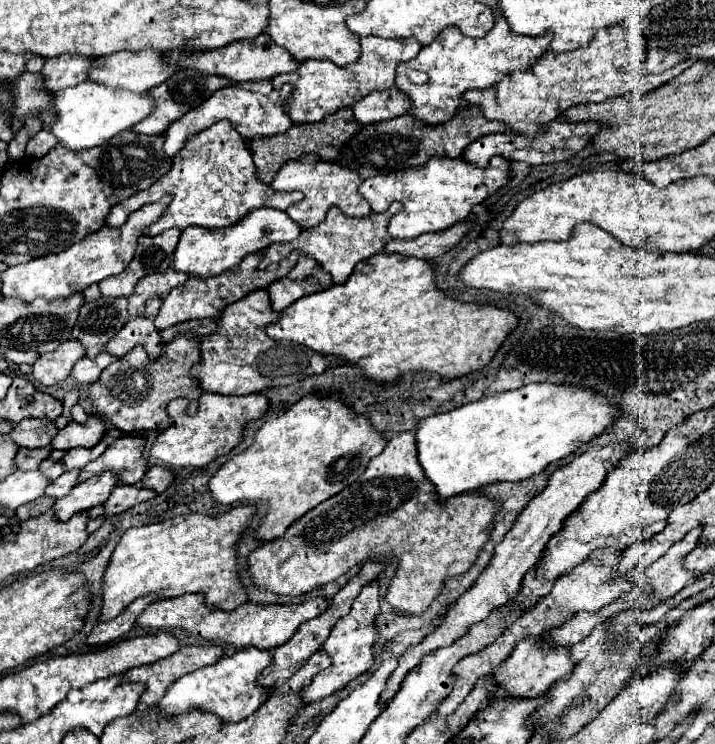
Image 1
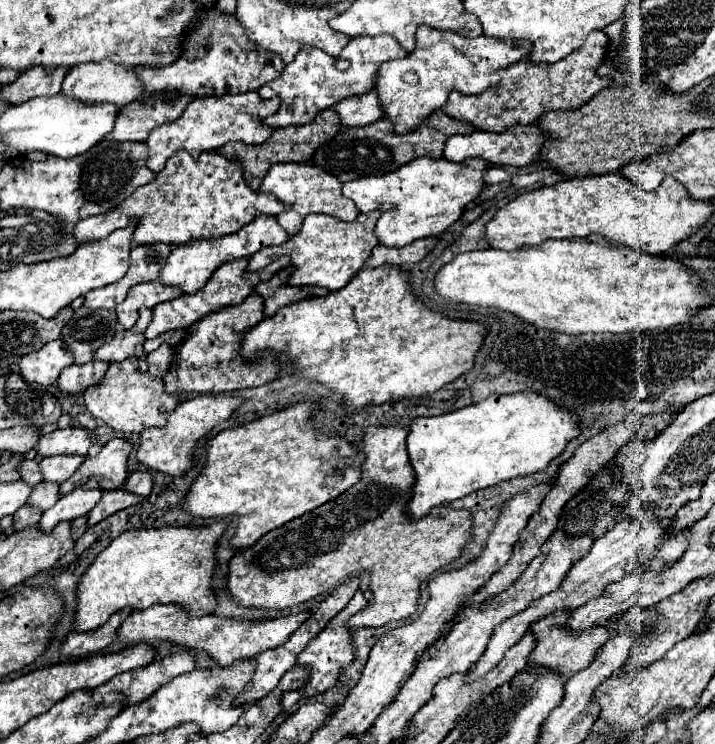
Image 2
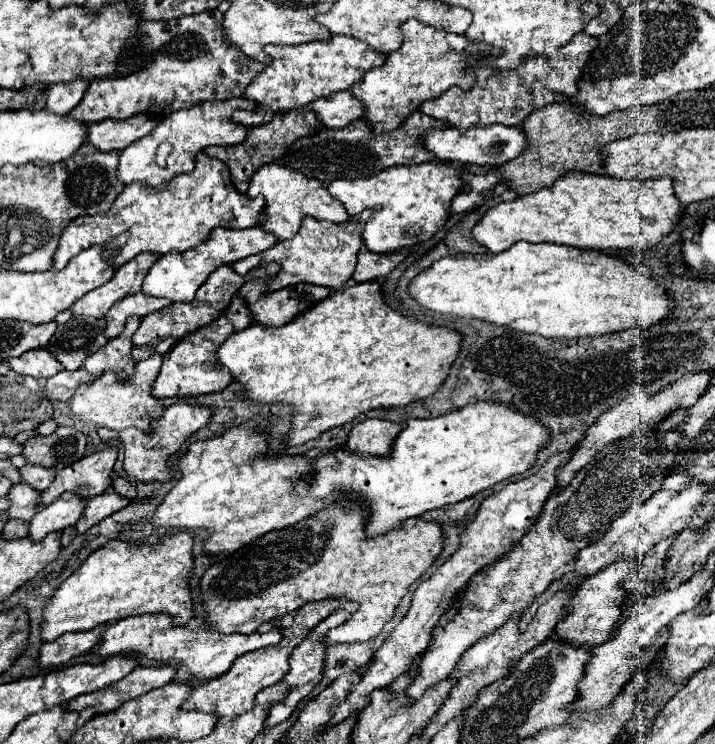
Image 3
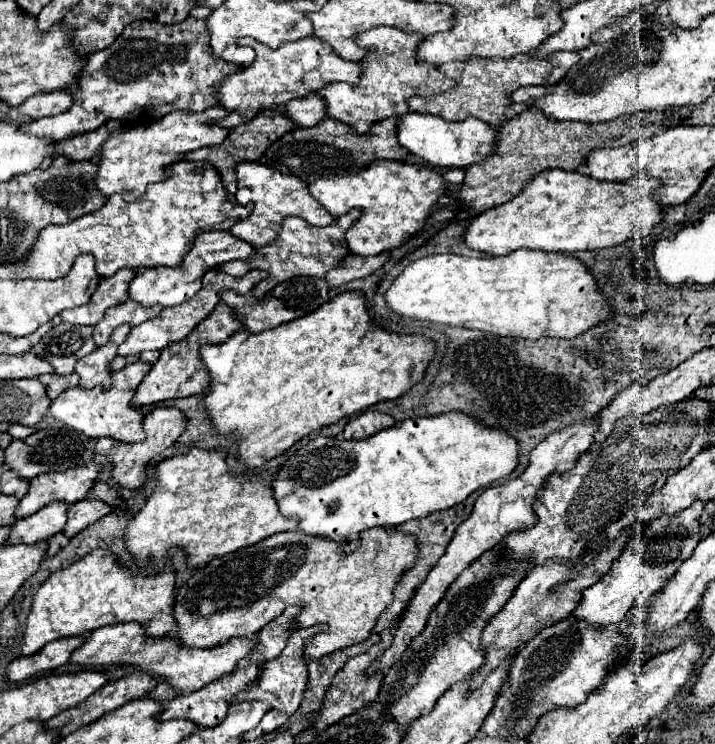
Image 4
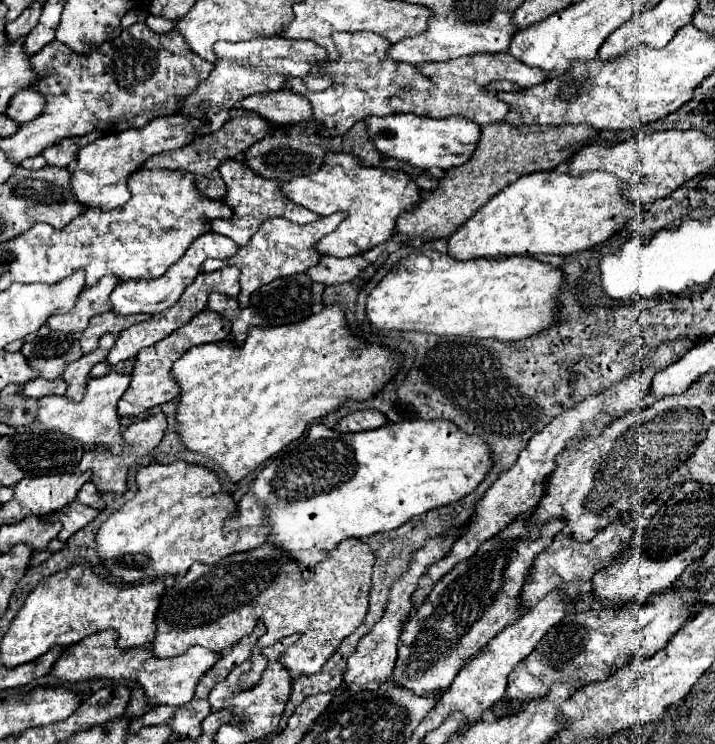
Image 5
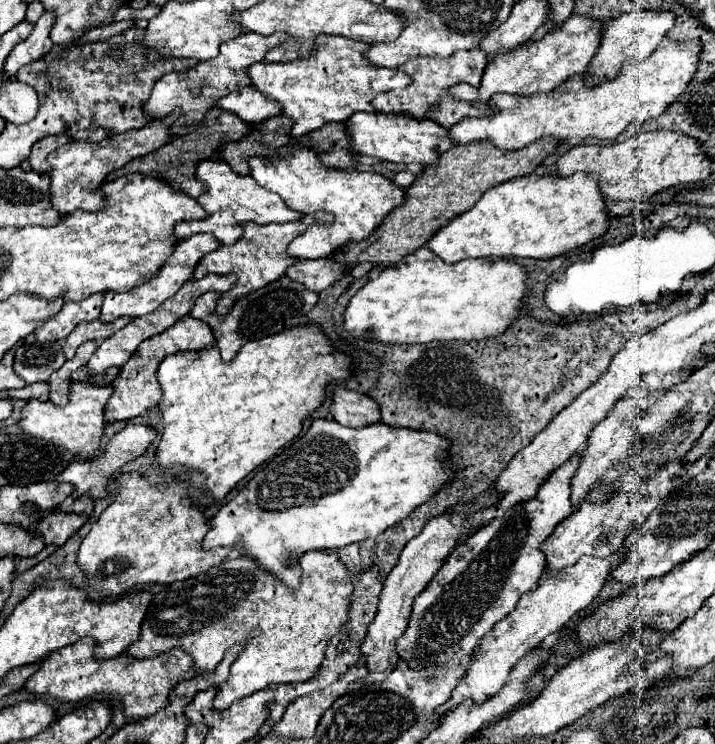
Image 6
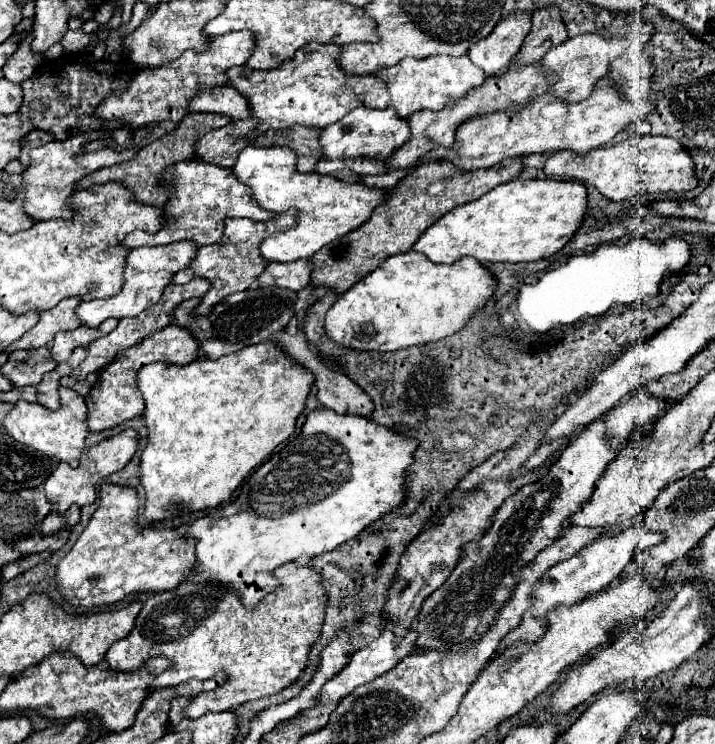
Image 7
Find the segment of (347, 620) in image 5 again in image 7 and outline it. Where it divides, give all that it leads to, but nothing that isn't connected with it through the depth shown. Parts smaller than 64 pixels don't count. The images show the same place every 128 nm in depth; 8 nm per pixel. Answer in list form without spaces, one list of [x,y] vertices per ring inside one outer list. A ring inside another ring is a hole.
[[[290,562],[274,574],[282,578],[282,586],[262,598],[254,608],[246,608],[232,588],[210,584],[202,576],[194,582],[186,580],[172,590],[152,594],[144,602],[130,636],[112,644],[106,662],[112,670],[132,672],[148,658],[170,658],[174,666],[156,676],[153,681],[156,689],[173,687],[191,678],[206,680],[226,670],[230,678],[224,686],[196,696],[186,708],[188,718],[236,710],[248,700],[278,694],[306,670],[308,652],[320,638],[328,594],[324,592],[322,576],[306,564]]]

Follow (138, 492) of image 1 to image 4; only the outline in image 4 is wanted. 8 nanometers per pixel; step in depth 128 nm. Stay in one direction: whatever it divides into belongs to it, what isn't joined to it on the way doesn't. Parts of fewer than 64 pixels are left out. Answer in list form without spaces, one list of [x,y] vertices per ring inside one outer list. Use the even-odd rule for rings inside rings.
[[[86,498],[86,500],[80,500],[76,504],[70,506],[70,512],[68,512],[68,524],[64,528],[64,534],[68,538],[76,536],[80,530],[88,528],[90,524],[94,524],[96,520],[100,520],[102,516],[110,514],[114,508],[110,504],[104,504],[102,500],[98,498]]]

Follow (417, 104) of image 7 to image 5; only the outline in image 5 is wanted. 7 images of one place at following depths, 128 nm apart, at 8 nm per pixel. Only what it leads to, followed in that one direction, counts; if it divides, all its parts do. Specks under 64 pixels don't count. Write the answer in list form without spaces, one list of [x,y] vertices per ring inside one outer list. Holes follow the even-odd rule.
[[[504,52],[504,54],[472,54],[472,56],[448,60],[448,62],[428,62],[428,64],[418,66],[418,70],[434,82],[432,92],[428,92],[430,102],[434,100],[434,112],[426,112],[424,116],[430,116],[430,118],[466,116],[480,126],[486,126],[492,122],[502,122],[510,110],[510,106],[506,102],[500,102],[496,98],[494,90],[486,90],[488,84],[492,84],[494,80],[510,80],[520,88],[528,88],[528,86],[540,84],[548,76],[548,72],[544,72],[540,68],[530,68],[530,66],[522,64],[520,60],[516,60],[508,52]]]

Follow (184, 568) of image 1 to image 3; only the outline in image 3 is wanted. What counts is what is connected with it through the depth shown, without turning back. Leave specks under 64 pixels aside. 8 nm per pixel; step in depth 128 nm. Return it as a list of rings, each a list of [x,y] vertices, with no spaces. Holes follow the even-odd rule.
[[[178,532],[164,536],[156,546],[152,544],[136,544],[126,540],[110,540],[104,548],[96,550],[92,556],[84,560],[84,564],[60,584],[54,592],[50,602],[44,610],[44,624],[42,624],[42,640],[50,642],[66,632],[84,632],[92,630],[98,624],[116,622],[120,618],[128,618],[134,614],[152,614],[152,612],[166,612],[174,618],[176,626],[184,626],[194,616],[194,602],[190,594],[190,576],[194,570],[194,536],[188,532]]]

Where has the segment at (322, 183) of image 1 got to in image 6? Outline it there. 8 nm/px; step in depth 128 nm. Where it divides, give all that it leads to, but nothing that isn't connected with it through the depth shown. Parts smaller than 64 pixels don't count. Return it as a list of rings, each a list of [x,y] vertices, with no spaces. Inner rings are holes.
[[[204,160],[202,164],[198,164],[196,178],[206,188],[204,194],[198,198],[198,202],[206,208],[208,218],[196,220],[196,222],[182,222],[180,228],[174,230],[178,238],[190,238],[192,234],[208,232],[208,234],[214,234],[222,244],[234,244],[242,238],[246,222],[268,224],[268,222],[292,222],[302,218],[302,214],[288,208],[278,194],[272,194],[266,188],[258,186],[252,180],[252,176],[240,176],[232,172],[232,168],[224,160]]]

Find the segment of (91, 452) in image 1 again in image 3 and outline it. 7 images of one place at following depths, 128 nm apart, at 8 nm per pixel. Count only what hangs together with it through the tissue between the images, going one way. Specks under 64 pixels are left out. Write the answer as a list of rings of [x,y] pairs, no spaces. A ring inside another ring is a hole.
[[[26,464],[24,468],[20,468],[24,482],[32,484],[32,488],[38,488],[38,490],[46,490],[52,484],[52,480],[56,478],[56,472],[58,472],[56,466],[46,468],[42,464]]]

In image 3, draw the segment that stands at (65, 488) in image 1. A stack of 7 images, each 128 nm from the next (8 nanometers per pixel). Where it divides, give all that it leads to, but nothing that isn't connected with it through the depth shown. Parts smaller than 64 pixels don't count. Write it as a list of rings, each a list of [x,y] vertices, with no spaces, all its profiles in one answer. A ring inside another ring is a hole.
[[[14,484],[12,492],[8,494],[12,500],[12,506],[8,510],[10,518],[20,518],[20,520],[32,520],[32,516],[40,510],[38,500],[40,500],[40,490],[32,488],[30,484]]]

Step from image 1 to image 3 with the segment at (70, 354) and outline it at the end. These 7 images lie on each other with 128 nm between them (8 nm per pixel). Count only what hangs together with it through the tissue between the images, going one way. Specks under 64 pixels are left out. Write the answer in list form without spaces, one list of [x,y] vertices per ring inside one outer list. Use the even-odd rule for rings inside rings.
[[[44,348],[26,352],[20,358],[8,358],[8,362],[14,372],[32,378],[50,378],[64,370],[64,366],[60,366],[60,362]]]

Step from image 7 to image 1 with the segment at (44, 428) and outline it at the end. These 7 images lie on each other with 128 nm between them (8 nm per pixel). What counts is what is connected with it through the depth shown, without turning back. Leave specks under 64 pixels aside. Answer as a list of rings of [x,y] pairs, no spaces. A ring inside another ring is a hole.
[[[184,332],[166,346],[166,354],[150,360],[144,346],[136,346],[132,352],[110,364],[98,382],[90,386],[90,398],[94,402],[94,412],[106,418],[116,428],[126,434],[142,430],[166,430],[174,422],[166,412],[166,406],[180,396],[188,396],[192,404],[198,402],[202,390],[192,378],[190,370],[200,362],[200,340],[196,332]]]

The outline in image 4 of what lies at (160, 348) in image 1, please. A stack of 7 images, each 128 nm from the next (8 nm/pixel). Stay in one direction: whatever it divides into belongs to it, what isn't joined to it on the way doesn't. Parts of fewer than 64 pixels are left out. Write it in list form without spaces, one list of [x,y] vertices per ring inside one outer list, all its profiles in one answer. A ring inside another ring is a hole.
[[[130,324],[120,326],[112,334],[112,340],[108,344],[96,348],[96,352],[84,356],[76,364],[76,374],[80,376],[80,386],[94,388],[94,386],[110,386],[112,384],[110,362],[118,356],[118,346],[128,338],[130,330],[132,330]]]

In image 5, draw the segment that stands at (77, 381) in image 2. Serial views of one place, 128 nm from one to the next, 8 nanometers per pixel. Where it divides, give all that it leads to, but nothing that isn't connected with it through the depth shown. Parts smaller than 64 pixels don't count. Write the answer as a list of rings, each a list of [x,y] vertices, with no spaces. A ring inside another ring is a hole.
[[[36,378],[24,386],[24,394],[32,396],[32,398],[42,398],[42,396],[50,396],[50,394],[64,394],[66,388],[68,388],[68,384],[64,382],[64,378],[56,378],[56,380]]]

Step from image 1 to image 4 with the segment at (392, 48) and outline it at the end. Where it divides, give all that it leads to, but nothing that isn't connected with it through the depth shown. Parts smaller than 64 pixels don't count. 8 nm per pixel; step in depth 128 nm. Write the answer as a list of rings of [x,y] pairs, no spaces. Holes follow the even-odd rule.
[[[316,36],[282,44],[276,50],[248,38],[240,40],[240,44],[254,48],[256,60],[242,72],[226,78],[224,84],[218,88],[218,102],[230,110],[230,114],[220,122],[224,128],[234,128],[234,122],[250,122],[256,114],[260,114],[266,108],[284,106],[286,102],[318,92],[332,82],[360,82],[362,64],[340,58],[328,42],[318,40]]]

